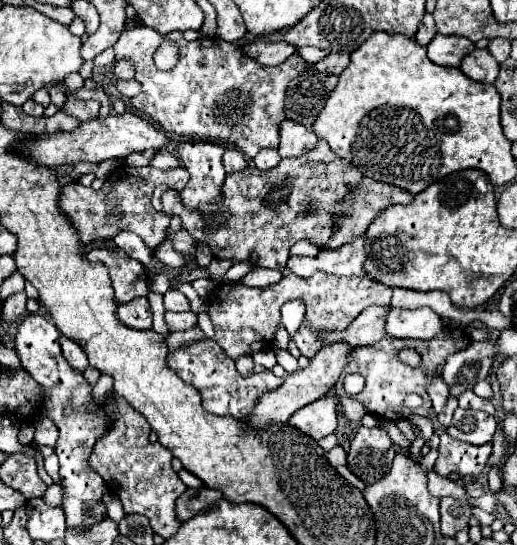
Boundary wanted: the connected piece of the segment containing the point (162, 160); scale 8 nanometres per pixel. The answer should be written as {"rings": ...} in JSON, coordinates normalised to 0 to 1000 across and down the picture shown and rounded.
{"rings":[[[308,279],[298,286],[298,294],[294,294],[294,301],[302,305],[302,308],[317,308],[317,312],[329,312],[329,308],[340,308],[344,305],[344,297],[337,294],[337,286],[329,279]]]}

